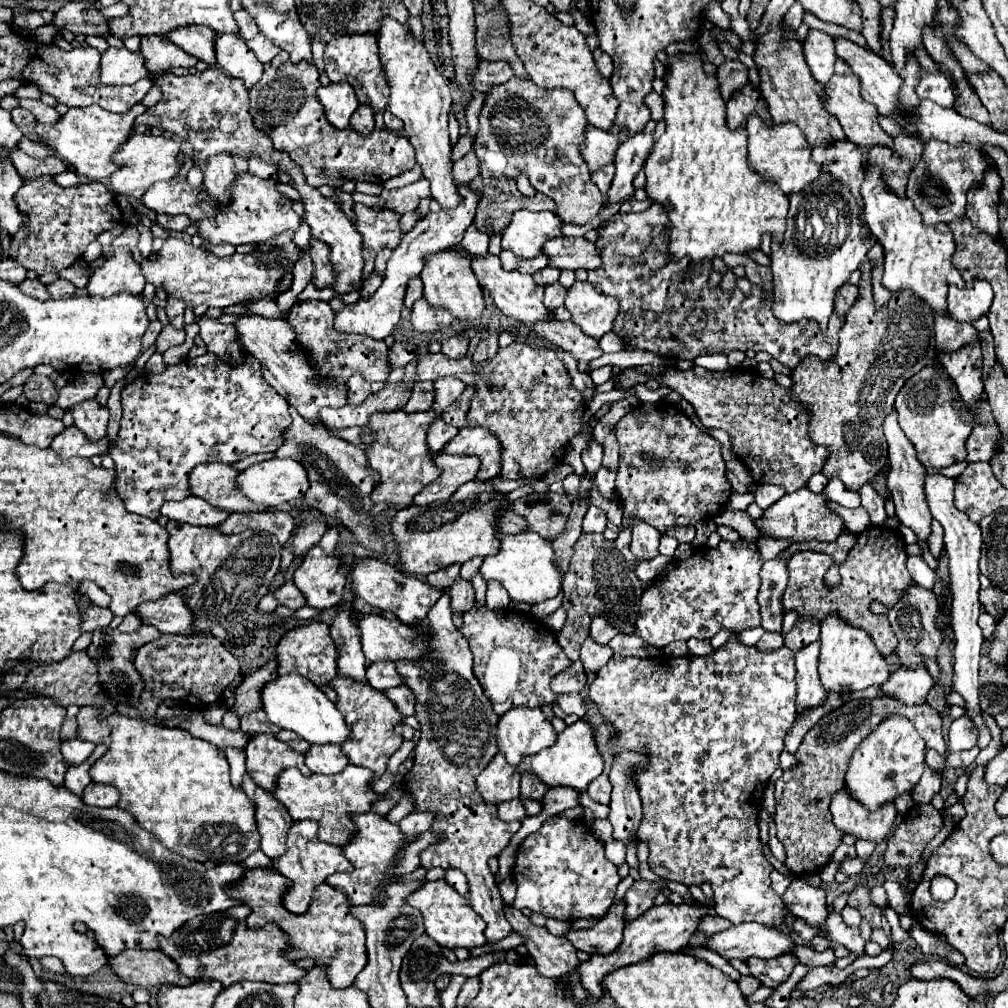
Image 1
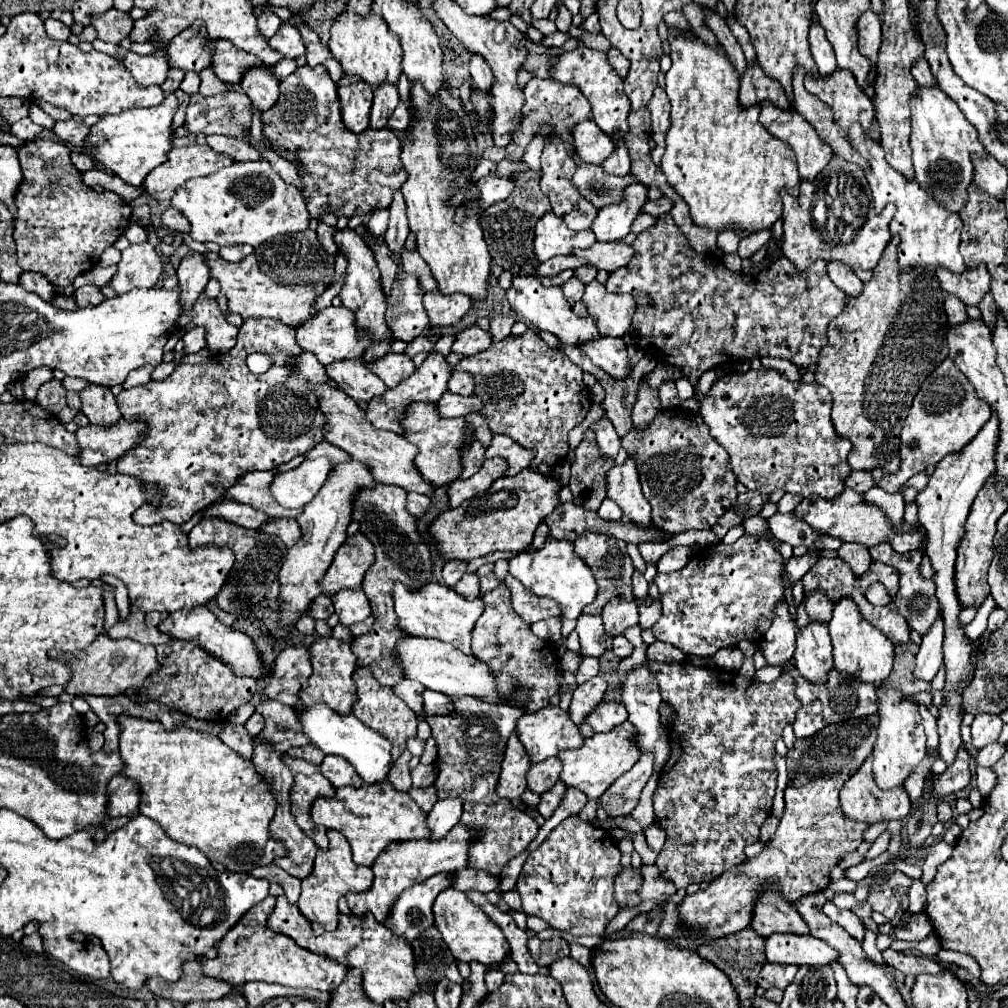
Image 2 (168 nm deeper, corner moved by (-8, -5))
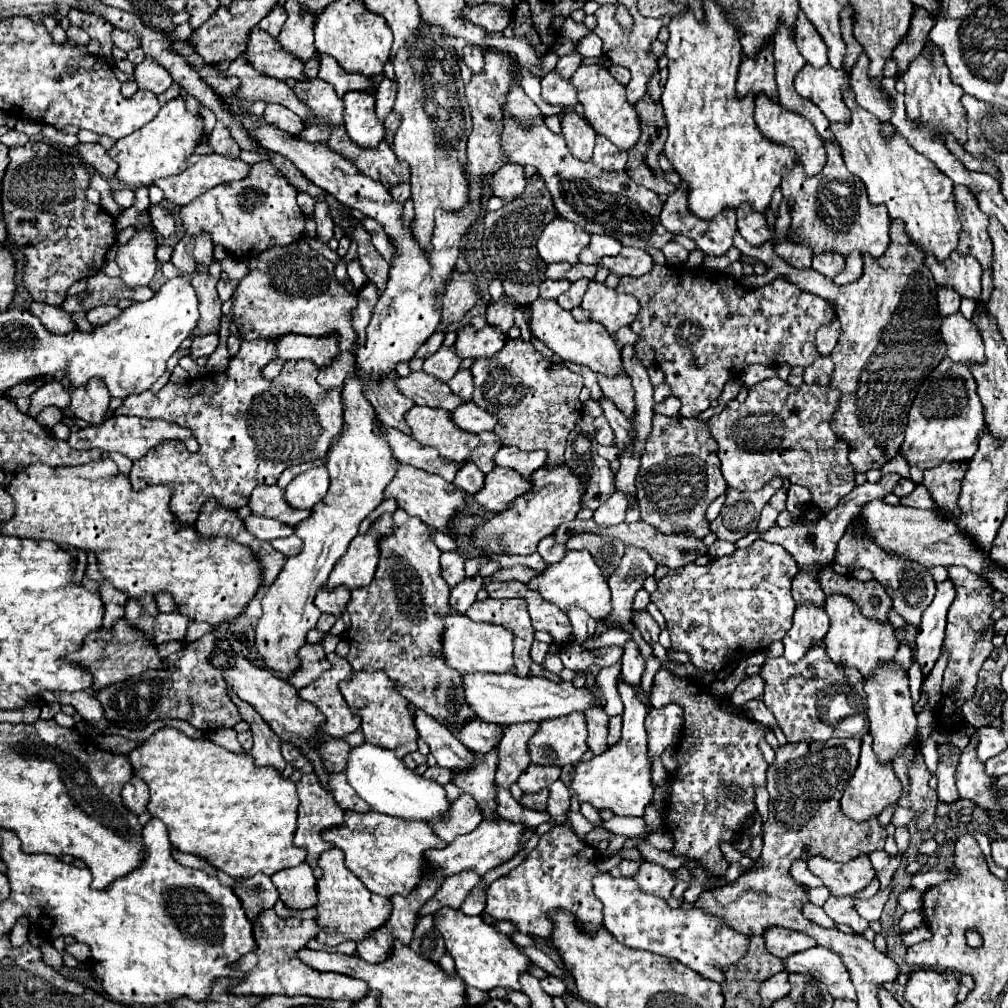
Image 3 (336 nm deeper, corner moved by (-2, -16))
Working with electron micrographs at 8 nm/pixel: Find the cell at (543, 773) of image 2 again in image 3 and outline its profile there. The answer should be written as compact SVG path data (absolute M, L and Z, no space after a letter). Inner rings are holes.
M531 764L517 780L517 786L525 792L525 794L537 794L543 788L549 788L555 780L559 780L561 768L557 766L535 766Z

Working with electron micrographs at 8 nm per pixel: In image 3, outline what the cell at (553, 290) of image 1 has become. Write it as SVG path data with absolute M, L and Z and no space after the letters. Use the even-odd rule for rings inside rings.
M585 278L573 282L571 288L557 298L557 304L559 304L563 310L571 310L571 308L579 306L579 304L581 304L581 298L583 298L583 294L585 294L587 284L589 284L589 280L585 280Z

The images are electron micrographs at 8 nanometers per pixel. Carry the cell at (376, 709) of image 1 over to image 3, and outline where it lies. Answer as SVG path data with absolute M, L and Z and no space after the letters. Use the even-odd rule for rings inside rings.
M355 672L351 680L339 684L339 690L349 708L361 716L361 732L365 736L365 742L389 748L397 754L397 758L403 758L405 754L417 750L419 734L413 726L413 718L409 716L409 712L405 712L407 700L395 690L395 684L385 676L385 672Z

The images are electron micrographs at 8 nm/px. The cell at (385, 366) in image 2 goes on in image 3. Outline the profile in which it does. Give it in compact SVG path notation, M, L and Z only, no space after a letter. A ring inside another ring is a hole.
M423 370L411 372L405 378L397 376L393 380L393 384L419 406L443 408L443 410L451 412L453 408L457 408L457 404L461 404L461 400L457 400L457 396L453 396L453 392L449 390L447 384L433 380L433 376L427 376Z

